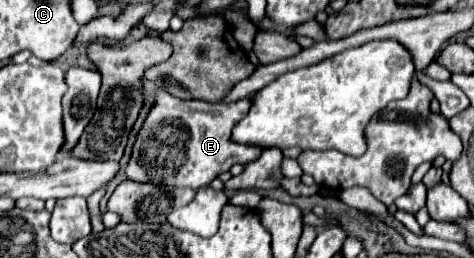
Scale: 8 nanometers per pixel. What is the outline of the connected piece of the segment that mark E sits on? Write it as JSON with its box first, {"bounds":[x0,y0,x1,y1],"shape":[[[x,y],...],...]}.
{"bounds":[126,91,262,189],"shape":[[[160,91],[156,105],[152,107],[142,131],[138,133],[126,175],[132,181],[156,183],[156,185],[178,185],[200,189],[210,185],[220,173],[232,165],[246,165],[262,153],[258,145],[238,145],[232,141],[234,125],[250,111],[252,97],[244,97],[236,103],[206,103],[206,101],[184,101]]]}

